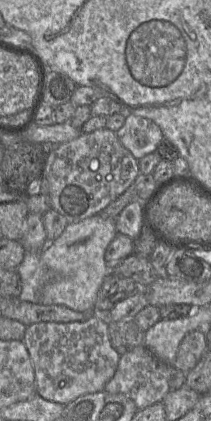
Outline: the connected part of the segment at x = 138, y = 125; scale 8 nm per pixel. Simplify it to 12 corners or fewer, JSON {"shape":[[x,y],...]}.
{"shape":[[126,116],[116,134],[137,160],[157,151],[164,138],[155,122]]}

